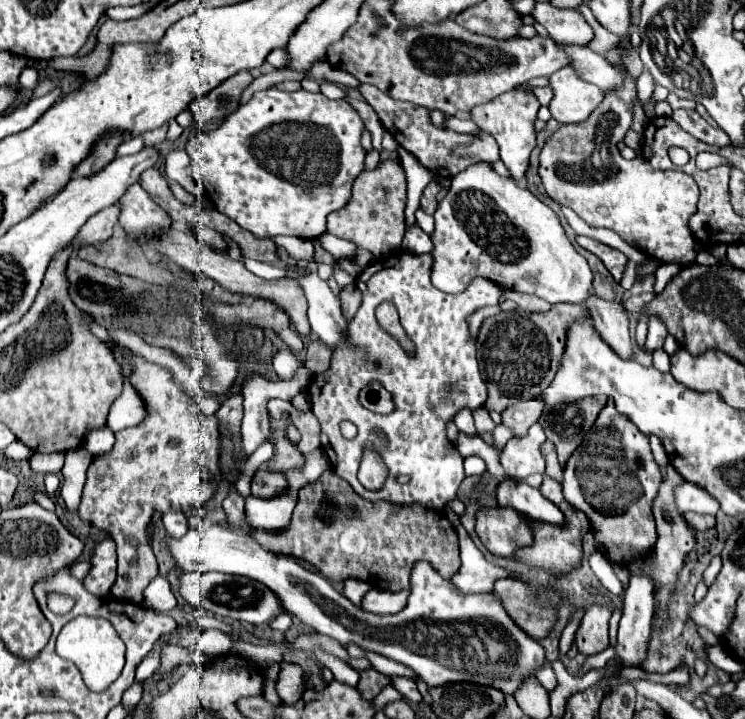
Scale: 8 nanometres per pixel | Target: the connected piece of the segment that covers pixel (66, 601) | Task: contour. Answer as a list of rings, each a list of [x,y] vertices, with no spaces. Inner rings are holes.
[[[54,593],[54,595],[48,597],[48,607],[50,607],[52,613],[58,613],[58,615],[68,613],[72,609],[72,605],[74,605],[74,601],[70,597],[66,597],[66,595],[56,595]]]

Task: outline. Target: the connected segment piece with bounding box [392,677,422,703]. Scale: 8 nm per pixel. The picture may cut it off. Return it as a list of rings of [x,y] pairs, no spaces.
[[[392,677],[392,685],[394,685],[404,697],[408,697],[410,701],[414,701],[414,703],[420,703],[420,701],[422,701],[422,695],[418,693],[416,683],[414,683],[412,679],[406,679],[406,677]]]

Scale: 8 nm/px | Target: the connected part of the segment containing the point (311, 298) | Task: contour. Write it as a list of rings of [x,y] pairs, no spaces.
[[[316,273],[300,275],[298,283],[310,305],[308,321],[310,321],[312,333],[328,347],[334,349],[338,343],[342,343],[348,329],[348,321],[342,317],[340,299],[330,289],[330,285],[322,281]]]

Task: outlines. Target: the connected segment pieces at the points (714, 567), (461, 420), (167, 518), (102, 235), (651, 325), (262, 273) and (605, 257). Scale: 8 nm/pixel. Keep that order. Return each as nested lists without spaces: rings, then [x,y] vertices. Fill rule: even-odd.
[[[714,557],[714,559],[712,559],[712,563],[708,565],[708,569],[704,571],[704,585],[706,585],[706,587],[710,587],[710,585],[714,583],[714,579],[718,577],[720,565],[722,565],[722,563],[720,563],[720,557]]]
[[[462,409],[462,411],[458,411],[458,415],[454,417],[454,425],[464,433],[464,435],[470,435],[470,437],[474,437],[474,435],[478,435],[476,433],[476,427],[474,427],[474,419],[472,419],[472,413],[468,411],[468,409]]]
[[[180,511],[166,513],[166,515],[164,515],[164,527],[166,527],[166,533],[168,533],[168,535],[172,535],[172,537],[182,537],[182,535],[188,531],[186,515],[180,513]]]
[[[110,205],[106,209],[102,209],[100,213],[92,215],[82,229],[78,231],[76,239],[72,241],[74,249],[80,249],[80,245],[98,245],[102,241],[106,241],[112,235],[112,227],[118,223],[118,207]]]
[[[650,317],[648,319],[648,337],[646,337],[646,343],[644,347],[648,351],[654,351],[658,347],[664,345],[664,339],[666,339],[666,325],[662,325],[662,321],[658,317]]]
[[[244,259],[246,269],[256,276],[265,280],[277,280],[286,275],[286,269],[268,265],[268,263],[254,261],[254,259]]]
[[[578,237],[576,239],[580,247],[588,249],[590,253],[594,253],[604,265],[606,269],[612,273],[612,277],[620,283],[622,281],[622,275],[624,275],[624,269],[626,269],[626,263],[628,263],[628,257],[596,239],[590,239],[590,237]]]

